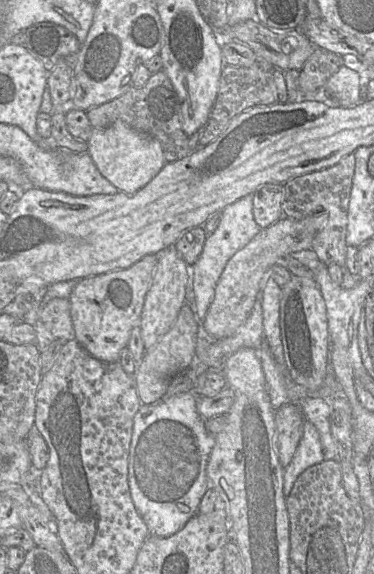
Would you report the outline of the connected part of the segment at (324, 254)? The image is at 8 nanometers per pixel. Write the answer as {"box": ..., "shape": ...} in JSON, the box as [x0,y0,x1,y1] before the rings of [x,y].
{"box":[284,154,355,268],"shape":[[[349,154],[332,167],[295,177],[284,184],[284,216],[301,220],[323,210],[328,213],[326,223],[316,233],[312,243],[312,250],[325,265],[337,264],[341,268],[345,267],[348,209],[354,170],[355,157],[354,154]]]}

